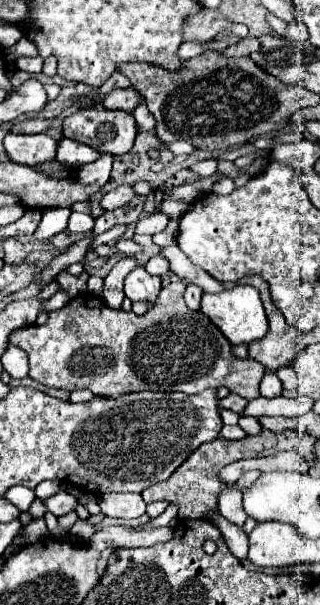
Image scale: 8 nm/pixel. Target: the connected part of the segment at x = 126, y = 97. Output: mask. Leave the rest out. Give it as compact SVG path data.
M126 88L126 90L116 90L112 94L108 94L102 100L104 108L108 110L122 110L122 112L134 112L134 108L140 104L140 96L134 88Z

